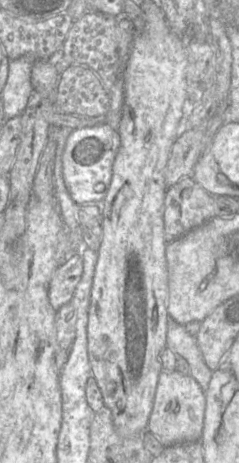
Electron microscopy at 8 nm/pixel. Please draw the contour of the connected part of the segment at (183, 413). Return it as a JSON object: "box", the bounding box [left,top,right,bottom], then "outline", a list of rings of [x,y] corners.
{"box":[146,370,205,446],"outline":[[[162,370],[146,429],[154,434],[164,446],[183,442],[201,442],[205,402],[204,391],[191,375],[183,375],[177,370]]]}

